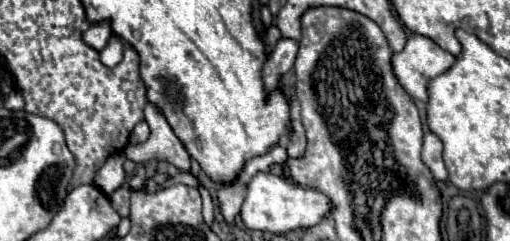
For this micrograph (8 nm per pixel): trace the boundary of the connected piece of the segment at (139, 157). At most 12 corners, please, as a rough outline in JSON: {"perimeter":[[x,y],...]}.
{"perimeter":[[152,104],[144,108],[150,138],[126,146],[130,160],[166,160],[190,172],[190,156],[166,118]]}

